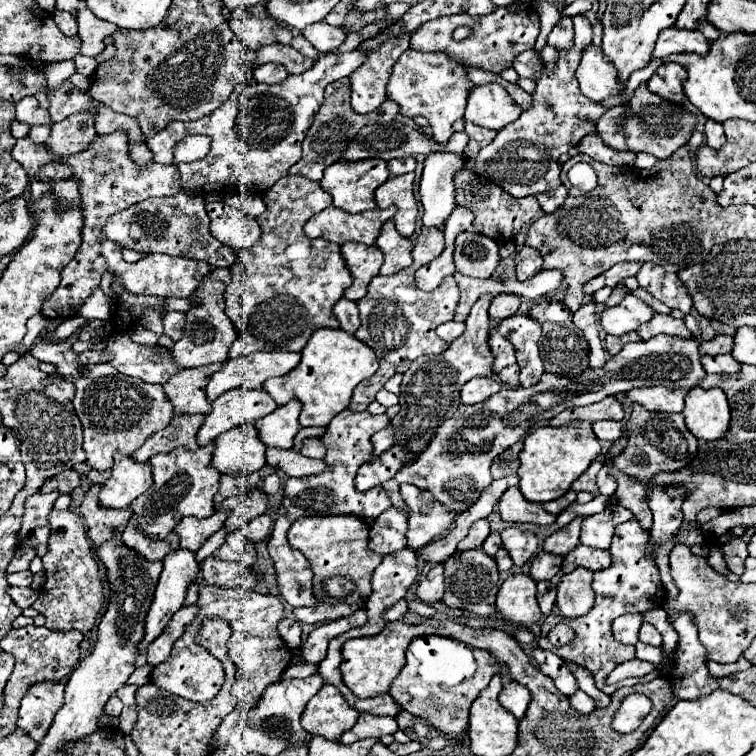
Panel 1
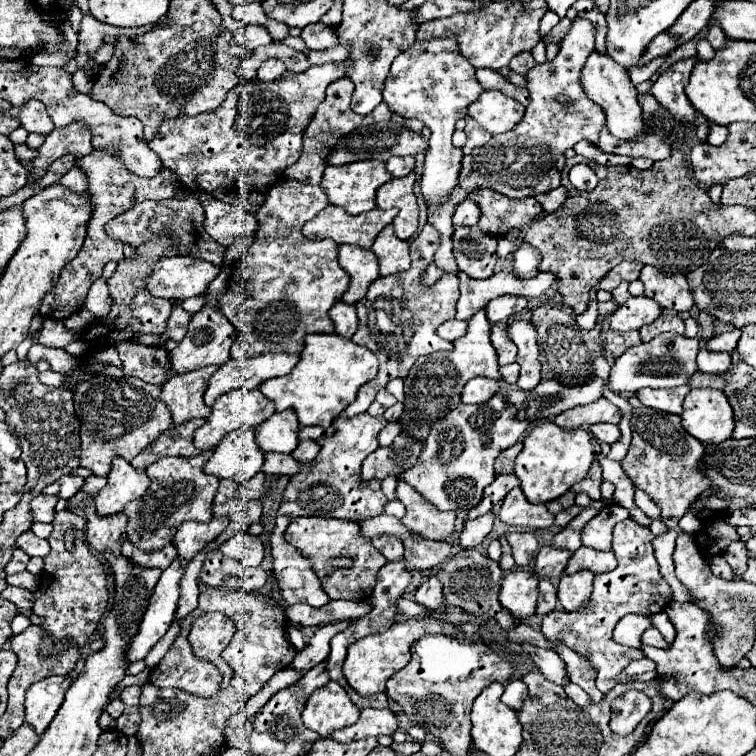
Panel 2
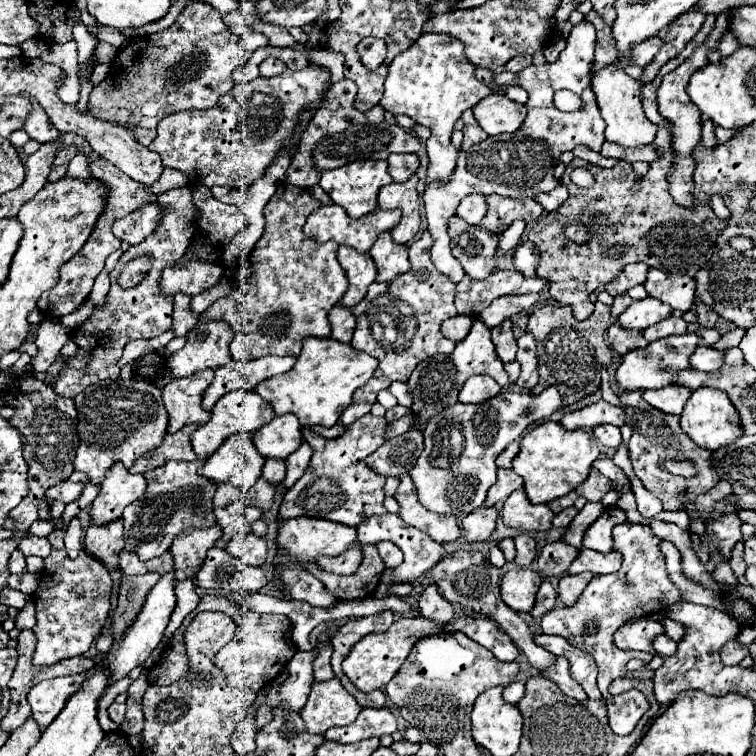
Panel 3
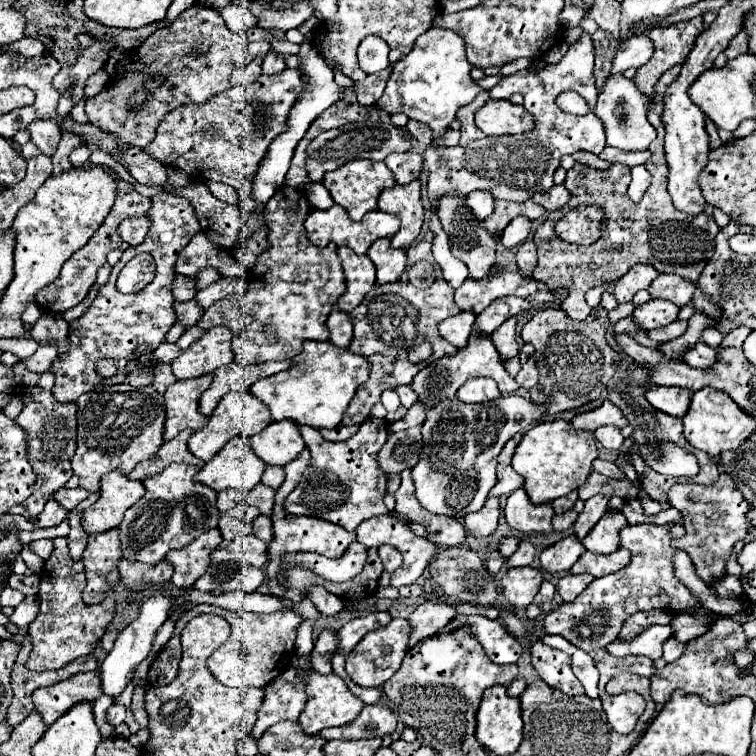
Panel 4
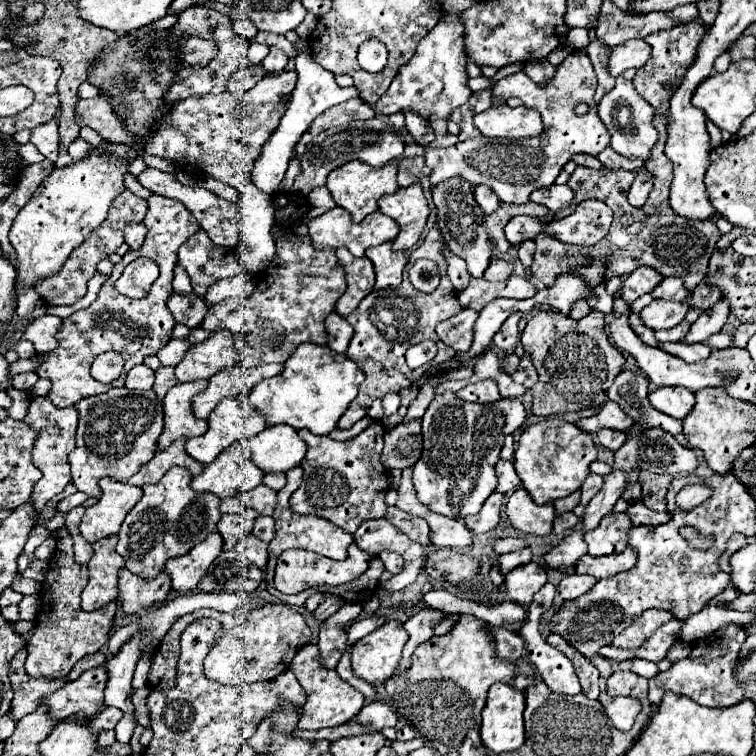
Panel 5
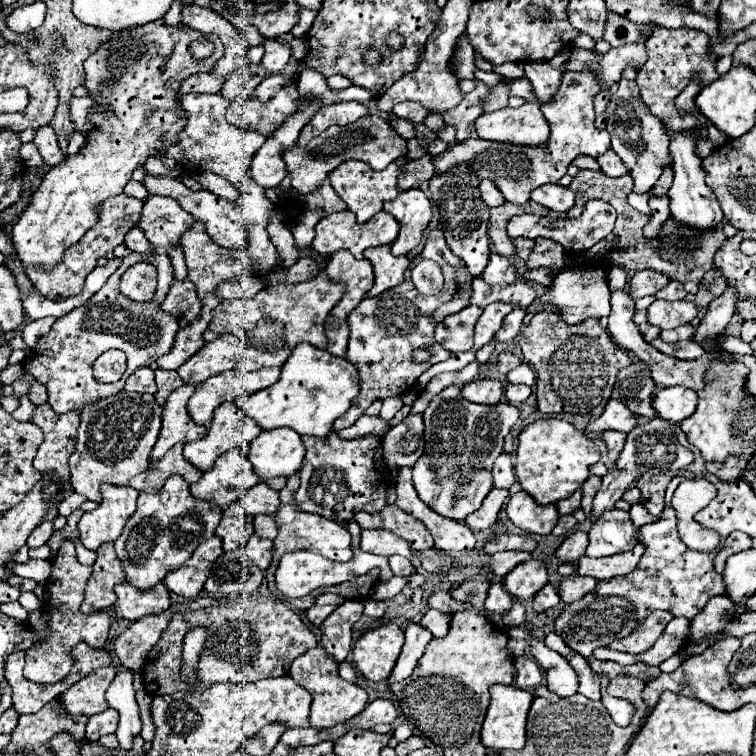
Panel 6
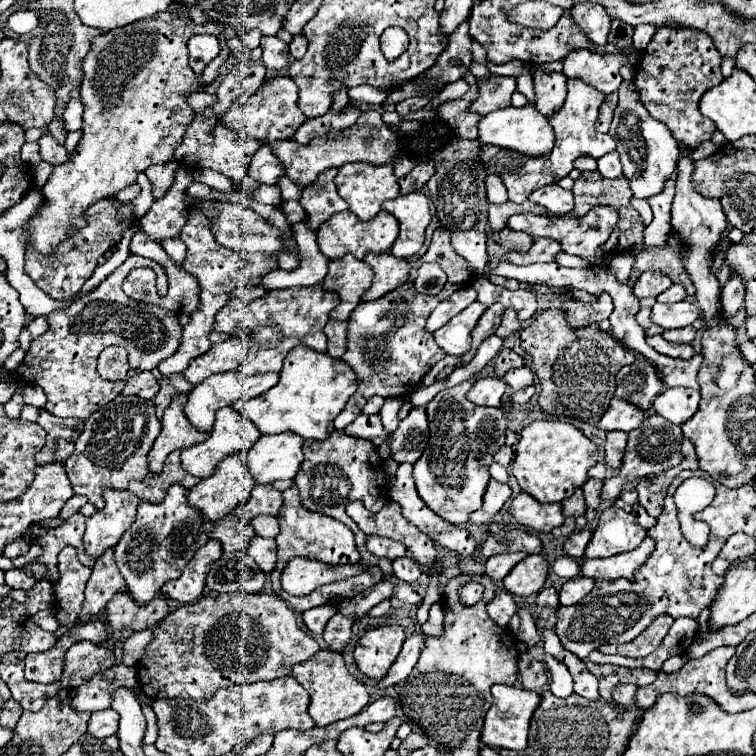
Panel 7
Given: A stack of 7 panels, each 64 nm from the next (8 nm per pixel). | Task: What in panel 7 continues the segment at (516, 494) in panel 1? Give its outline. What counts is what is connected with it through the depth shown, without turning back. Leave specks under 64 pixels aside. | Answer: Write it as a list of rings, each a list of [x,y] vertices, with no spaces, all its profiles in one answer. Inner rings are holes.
[[[520,492],[516,498],[512,498],[510,514],[522,526],[532,528],[542,534],[552,532],[552,528],[556,528],[564,522],[564,516],[560,512],[560,504],[542,504],[526,492]]]

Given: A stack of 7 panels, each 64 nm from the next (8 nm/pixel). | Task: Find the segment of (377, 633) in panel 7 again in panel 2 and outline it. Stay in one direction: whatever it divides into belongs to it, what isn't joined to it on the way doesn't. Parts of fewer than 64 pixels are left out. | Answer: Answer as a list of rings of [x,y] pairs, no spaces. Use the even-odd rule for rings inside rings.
[[[422,618],[422,620],[398,620],[394,622],[386,632],[366,636],[354,644],[348,646],[348,656],[344,662],[344,676],[348,684],[360,694],[360,696],[372,696],[378,692],[386,692],[386,682],[390,676],[394,676],[396,670],[404,668],[410,660],[410,646],[412,642],[420,640],[424,634],[444,634],[444,636],[454,636],[454,638],[468,638],[472,642],[484,642],[476,634],[466,634],[452,622],[442,622],[436,618]]]

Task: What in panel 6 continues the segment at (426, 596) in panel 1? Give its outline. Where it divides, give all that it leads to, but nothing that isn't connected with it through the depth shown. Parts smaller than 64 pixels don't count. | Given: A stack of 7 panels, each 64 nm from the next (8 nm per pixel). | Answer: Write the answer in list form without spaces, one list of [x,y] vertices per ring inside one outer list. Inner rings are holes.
[[[410,622],[406,626],[406,642],[402,646],[402,652],[400,652],[400,658],[392,670],[392,676],[388,678],[388,684],[390,682],[398,682],[398,680],[404,680],[412,674],[418,658],[422,656],[426,644],[432,640],[432,634],[420,624],[420,622]]]

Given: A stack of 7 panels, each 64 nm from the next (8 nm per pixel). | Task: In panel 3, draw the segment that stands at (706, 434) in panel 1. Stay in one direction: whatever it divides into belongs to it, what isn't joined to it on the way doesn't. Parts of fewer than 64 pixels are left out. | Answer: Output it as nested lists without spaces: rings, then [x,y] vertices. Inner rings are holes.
[[[698,388],[692,392],[692,396],[688,398],[688,402],[684,406],[680,426],[698,446],[708,448],[708,450],[728,446],[742,434],[736,408],[732,406],[732,402],[728,400],[728,396],[722,390],[712,390],[712,388]]]

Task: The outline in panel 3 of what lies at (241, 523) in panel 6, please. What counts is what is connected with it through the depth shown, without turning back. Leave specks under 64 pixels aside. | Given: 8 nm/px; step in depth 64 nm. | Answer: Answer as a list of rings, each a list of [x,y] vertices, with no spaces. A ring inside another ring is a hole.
[[[244,500],[232,502],[226,508],[214,508],[214,514],[216,514],[218,524],[224,530],[222,538],[216,542],[216,546],[220,546],[220,548],[224,548],[234,534],[250,532],[252,522],[260,520],[260,516],[262,516],[260,508],[252,508],[250,504],[244,504]]]

